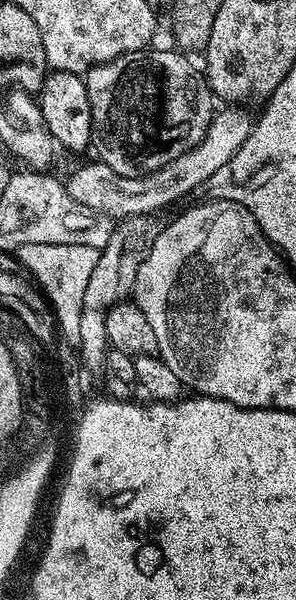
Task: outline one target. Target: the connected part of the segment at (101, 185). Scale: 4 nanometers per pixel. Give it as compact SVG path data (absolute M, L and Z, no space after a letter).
M228 105L220 110L213 114L206 129L206 137L202 137L202 141L194 145L194 149L182 153L180 157L174 157L174 161L170 161L162 170L139 177L126 177L110 169L110 165L93 161L78 168L66 179L70 197L74 197L74 201L82 201L82 205L105 217L119 221L131 215L151 215L159 212L164 209L160 207L171 201L172 195L192 191L195 187L203 188L208 179L218 173L218 169L228 166L229 161L236 157L246 137L250 137L252 132L253 116L248 116L243 106Z

